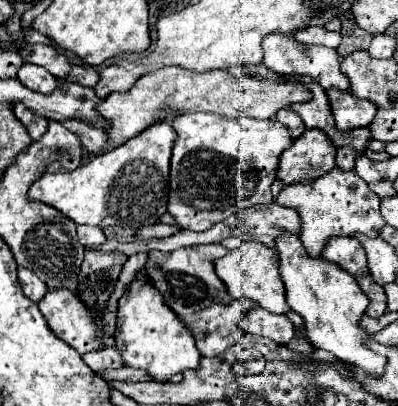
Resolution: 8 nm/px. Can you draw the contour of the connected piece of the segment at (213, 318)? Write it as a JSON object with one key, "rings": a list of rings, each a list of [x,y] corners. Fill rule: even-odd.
{"rings":[[[203,244],[191,248],[179,248],[173,252],[149,252],[147,254],[147,276],[153,286],[163,294],[167,306],[185,322],[189,332],[195,336],[201,356],[219,356],[241,338],[239,320],[243,316],[243,300],[229,296],[225,284],[215,274],[215,260],[225,256],[229,250],[221,244]]]}

